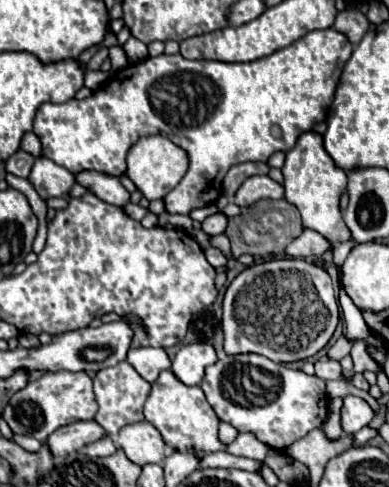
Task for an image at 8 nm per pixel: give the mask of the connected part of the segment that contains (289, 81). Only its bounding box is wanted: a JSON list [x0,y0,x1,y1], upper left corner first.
[33,28,353,214]

